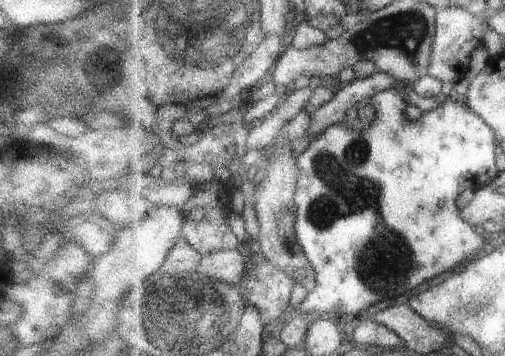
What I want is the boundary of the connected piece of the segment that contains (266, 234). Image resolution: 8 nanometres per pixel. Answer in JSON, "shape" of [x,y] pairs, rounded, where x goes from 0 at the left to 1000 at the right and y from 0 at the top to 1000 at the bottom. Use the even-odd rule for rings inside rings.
{"shape":[[[554,382],[547,393],[552,404],[547,424],[527,424],[527,447],[535,441],[535,463],[527,463],[523,475],[527,500],[503,525],[501,581],[509,596],[513,657],[511,671],[517,685],[517,702],[527,725],[539,739],[547,739],[547,750],[558,750],[558,761],[572,761],[574,772],[588,784],[588,795],[600,801],[620,820],[630,806],[628,761],[618,750],[618,739],[610,733],[610,719],[602,711],[594,671],[586,660],[586,565],[584,548],[590,537],[590,497],[594,497],[594,475],[590,475],[590,444],[578,435],[578,407],[572,396],[562,396]]]}

